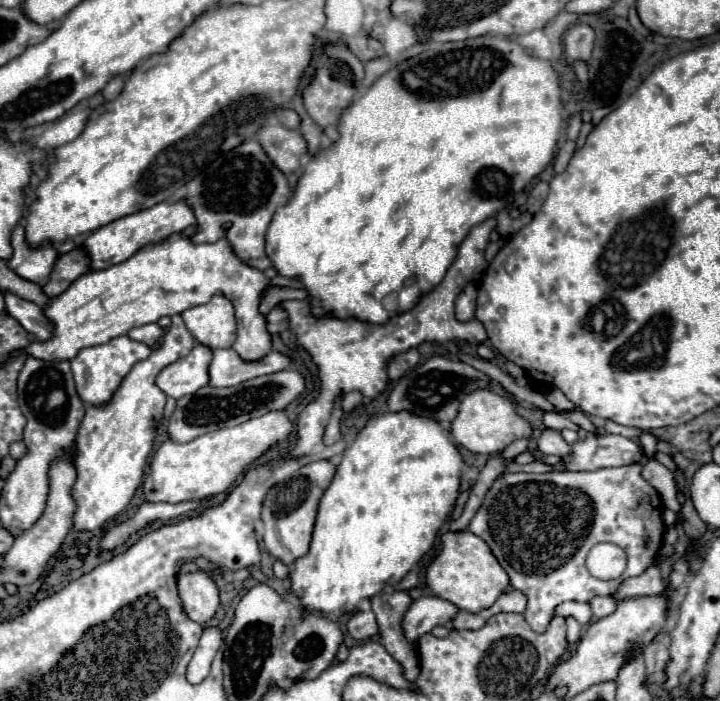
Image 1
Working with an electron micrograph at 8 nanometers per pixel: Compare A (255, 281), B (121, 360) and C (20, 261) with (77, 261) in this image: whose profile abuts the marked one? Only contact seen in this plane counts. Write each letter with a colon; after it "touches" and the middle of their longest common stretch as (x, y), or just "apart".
A: touches (69, 285)
B: apart
C: touches (50, 272)

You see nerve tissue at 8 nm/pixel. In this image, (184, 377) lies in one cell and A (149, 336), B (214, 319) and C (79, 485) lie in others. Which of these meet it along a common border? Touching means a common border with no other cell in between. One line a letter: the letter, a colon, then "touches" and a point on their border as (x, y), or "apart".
A: apart
B: touches (204, 344)
C: touches (166, 366)

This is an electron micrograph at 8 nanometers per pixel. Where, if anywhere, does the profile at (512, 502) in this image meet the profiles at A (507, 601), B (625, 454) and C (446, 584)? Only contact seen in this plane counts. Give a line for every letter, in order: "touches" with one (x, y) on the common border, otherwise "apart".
A: touches (523, 594)
B: touches (601, 468)
C: touches (492, 553)

